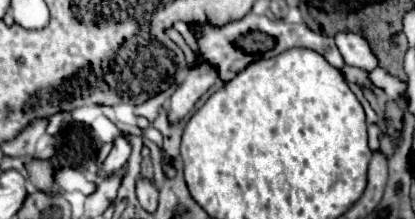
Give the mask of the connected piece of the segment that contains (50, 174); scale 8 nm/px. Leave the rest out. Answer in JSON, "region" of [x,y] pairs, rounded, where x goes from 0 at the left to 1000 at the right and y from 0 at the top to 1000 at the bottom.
{"region":[[[67,731],[63,767],[67,822],[82,840],[87,868],[101,868],[106,886],[130,877],[130,785],[140,776],[140,758],[130,767],[120,731]]]}

